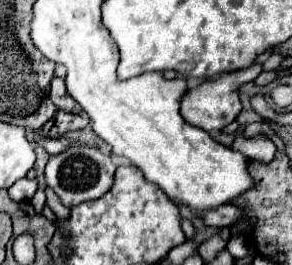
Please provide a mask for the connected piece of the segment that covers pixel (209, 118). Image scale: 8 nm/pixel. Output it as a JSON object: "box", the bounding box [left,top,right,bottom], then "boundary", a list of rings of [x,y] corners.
{"box":[181,64,261,132],"boundary":[[[253,64],[249,68],[243,68],[239,72],[231,72],[231,74],[223,74],[219,80],[213,80],[213,82],[205,82],[193,90],[189,90],[183,100],[181,100],[181,116],[191,122],[193,126],[199,126],[207,132],[213,132],[213,130],[223,130],[227,124],[231,124],[239,112],[241,112],[241,100],[239,100],[239,94],[237,94],[237,88],[239,84],[243,82],[249,82],[249,80],[255,80],[257,76],[261,74],[261,68],[259,64]]]}

